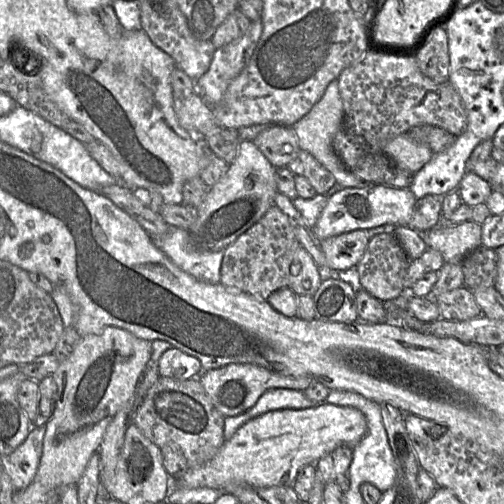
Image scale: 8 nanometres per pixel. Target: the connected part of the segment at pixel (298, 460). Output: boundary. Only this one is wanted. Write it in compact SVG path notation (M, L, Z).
M327 402L305 409L282 409L269 411L242 425L234 435L224 441L217 454L205 464L187 468L176 480L171 478L171 489L184 488L212 488L226 493L226 488L240 483L254 487L291 486L298 471L309 464L315 464L320 458L332 452L339 446L353 447L367 432L367 422L364 414L353 407L337 406Z

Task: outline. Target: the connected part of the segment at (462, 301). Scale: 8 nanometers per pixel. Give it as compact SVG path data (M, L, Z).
M466 287L440 294L436 297L435 303L442 320L467 321L482 314L472 291Z

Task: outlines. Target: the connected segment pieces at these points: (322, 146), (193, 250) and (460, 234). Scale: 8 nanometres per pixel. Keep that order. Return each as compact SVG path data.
M338 80L332 81L320 100L312 107L302 119L300 119L292 128L297 135L301 150L312 154L329 172L333 174L336 183L343 188L353 187L362 188L373 186L369 182L358 178L341 161L333 148L333 138L341 127L343 121L343 102L339 93Z
M171 226L162 236L152 237L154 244L181 270L198 280L216 284L220 282L220 269L224 251L200 251L189 234L189 231Z
M474 221L455 227L433 227L417 232L428 248L441 253L445 263L461 264L463 259L481 245L482 226Z

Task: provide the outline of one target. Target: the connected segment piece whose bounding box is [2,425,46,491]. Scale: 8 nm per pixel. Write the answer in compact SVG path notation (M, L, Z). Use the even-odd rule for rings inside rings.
M45 425L32 426L27 438L3 459L3 470L8 474L15 491L26 488L34 479L43 450Z

